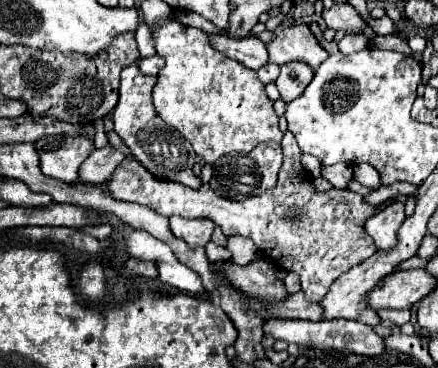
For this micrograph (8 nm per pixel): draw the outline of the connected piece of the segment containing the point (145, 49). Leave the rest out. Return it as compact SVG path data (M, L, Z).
M139 21L137 25L137 43L139 43L139 53L141 57L151 57L155 55L155 41L153 41L153 29L147 21Z

